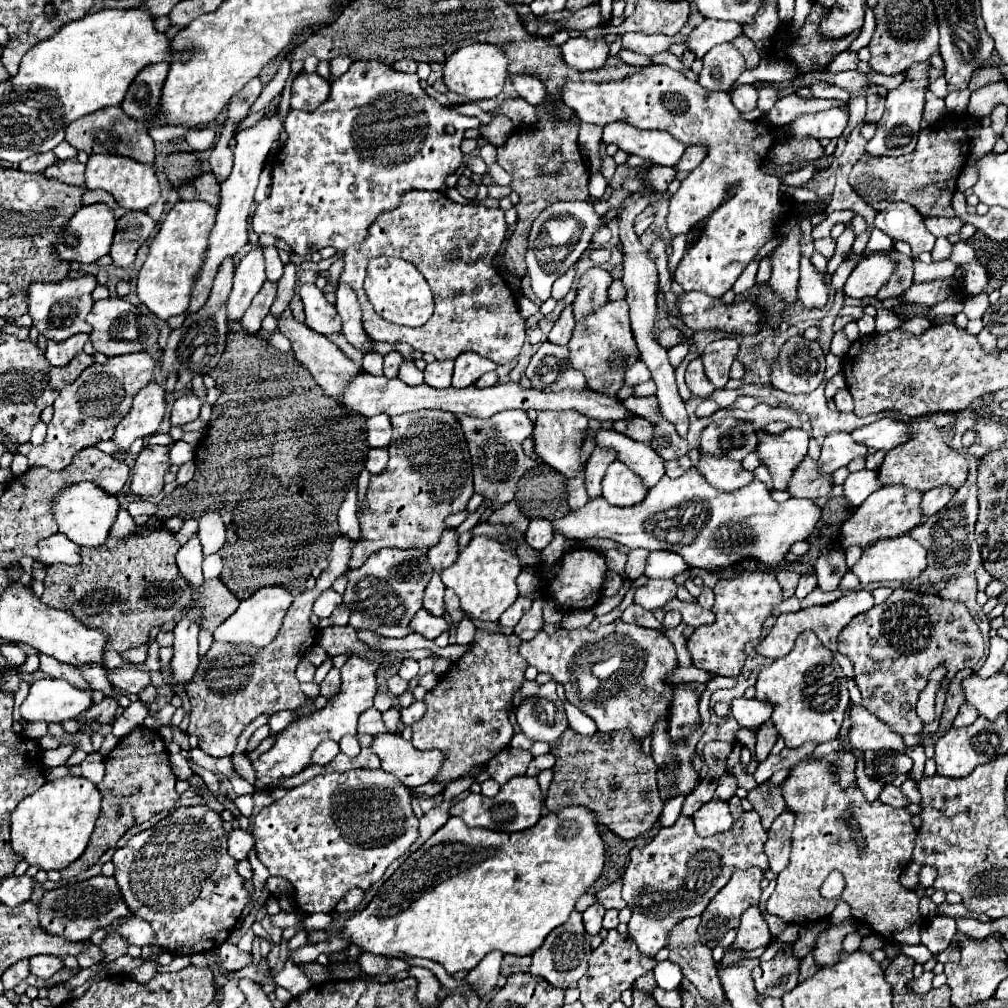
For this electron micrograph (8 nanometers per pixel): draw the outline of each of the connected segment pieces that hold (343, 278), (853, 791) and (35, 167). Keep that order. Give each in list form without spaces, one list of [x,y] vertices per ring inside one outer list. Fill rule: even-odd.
[[[410,191],[402,197],[402,203],[398,209],[378,217],[378,221],[370,227],[370,235],[360,245],[360,249],[346,251],[344,271],[338,279],[338,283],[350,285],[352,291],[358,295],[358,301],[360,301],[360,307],[364,313],[362,315],[364,329],[374,341],[408,343],[422,353],[432,353],[436,359],[456,359],[464,351],[474,351],[482,357],[492,359],[498,365],[504,365],[504,363],[510,363],[520,353],[524,339],[526,339],[526,319],[520,317],[518,303],[516,303],[512,291],[508,289],[502,275],[494,267],[494,257],[502,249],[506,233],[508,233],[508,225],[506,225],[502,209],[488,209],[484,205],[460,205],[460,203],[450,201],[446,197],[446,193],[442,193],[442,191]],[[380,255],[394,255],[394,257],[402,257],[402,259],[410,261],[430,283],[430,289],[432,289],[434,301],[436,301],[436,309],[426,325],[416,327],[416,329],[392,325],[390,321],[378,317],[376,311],[372,309],[362,283],[366,277],[368,259],[380,257]]]
[[[802,759],[796,767],[790,769],[790,775],[782,781],[780,787],[786,799],[786,809],[796,815],[796,823],[792,831],[792,857],[788,867],[776,879],[776,889],[768,899],[768,913],[792,925],[814,923],[830,917],[830,913],[836,907],[836,901],[824,899],[820,895],[820,885],[824,883],[830,871],[838,869],[846,879],[842,901],[850,905],[852,917],[856,921],[862,921],[868,927],[872,927],[872,931],[882,935],[888,943],[918,945],[920,929],[926,921],[918,911],[920,897],[916,895],[916,891],[906,889],[900,883],[902,871],[912,863],[912,849],[916,845],[918,833],[918,829],[912,825],[912,815],[908,813],[908,809],[894,809],[878,799],[870,803],[866,801],[858,785],[840,789],[838,779],[834,777],[834,763],[830,759]]]
[[[40,153],[36,157],[28,157],[26,161],[20,163],[20,171],[26,171],[26,173],[42,173],[46,167],[52,165],[52,161],[56,161],[54,153]]]

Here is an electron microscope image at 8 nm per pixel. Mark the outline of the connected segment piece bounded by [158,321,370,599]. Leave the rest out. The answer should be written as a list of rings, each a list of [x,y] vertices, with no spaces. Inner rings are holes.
[[[236,321],[236,325],[228,325],[228,341],[226,341],[226,351],[222,355],[222,361],[212,369],[210,377],[216,381],[216,387],[220,389],[220,399],[212,411],[212,421],[210,421],[210,429],[208,435],[200,441],[198,449],[196,449],[196,473],[192,477],[190,483],[178,487],[172,495],[166,495],[160,503],[158,503],[158,517],[164,521],[170,515],[182,515],[182,517],[198,517],[204,511],[218,511],[224,525],[226,525],[226,543],[220,549],[220,557],[224,559],[224,571],[220,575],[222,583],[238,597],[246,599],[250,597],[256,589],[266,587],[266,585],[282,585],[288,591],[292,591],[292,595],[296,595],[296,589],[304,589],[304,583],[312,573],[312,569],[316,567],[318,559],[324,559],[332,547],[332,541],[336,537],[340,537],[340,527],[338,527],[338,509],[348,493],[350,487],[354,487],[358,483],[358,475],[362,469],[362,463],[368,457],[370,445],[366,441],[366,429],[364,429],[364,415],[360,413],[352,413],[350,409],[346,409],[344,405],[340,405],[338,401],[334,401],[332,397],[328,397],[314,381],[314,377],[310,375],[310,371],[300,365],[300,361],[294,357],[294,353],[282,353],[278,349],[274,349],[272,345],[268,345],[268,341],[260,335],[254,333],[244,333],[244,329],[240,329],[240,321]]]

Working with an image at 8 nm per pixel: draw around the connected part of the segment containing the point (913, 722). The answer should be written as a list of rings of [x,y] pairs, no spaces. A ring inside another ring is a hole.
[[[894,589],[884,603],[860,613],[844,627],[838,635],[838,651],[854,663],[856,685],[862,693],[864,707],[870,713],[878,715],[900,735],[930,735],[938,731],[948,679],[960,669],[972,667],[980,661],[984,655],[984,639],[962,603],[946,601],[938,595]],[[938,665],[944,665],[948,675],[936,693],[936,719],[934,723],[922,723],[916,715],[916,701],[928,683],[930,671]]]

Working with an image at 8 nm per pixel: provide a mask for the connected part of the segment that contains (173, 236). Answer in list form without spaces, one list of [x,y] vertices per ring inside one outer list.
[[[178,201],[166,215],[160,233],[150,245],[146,263],[138,273],[136,293],[138,299],[160,319],[170,319],[172,315],[186,313],[192,285],[196,283],[196,273],[204,263],[204,249],[208,249],[208,233],[212,231],[212,221],[216,221],[216,207],[204,201]]]

